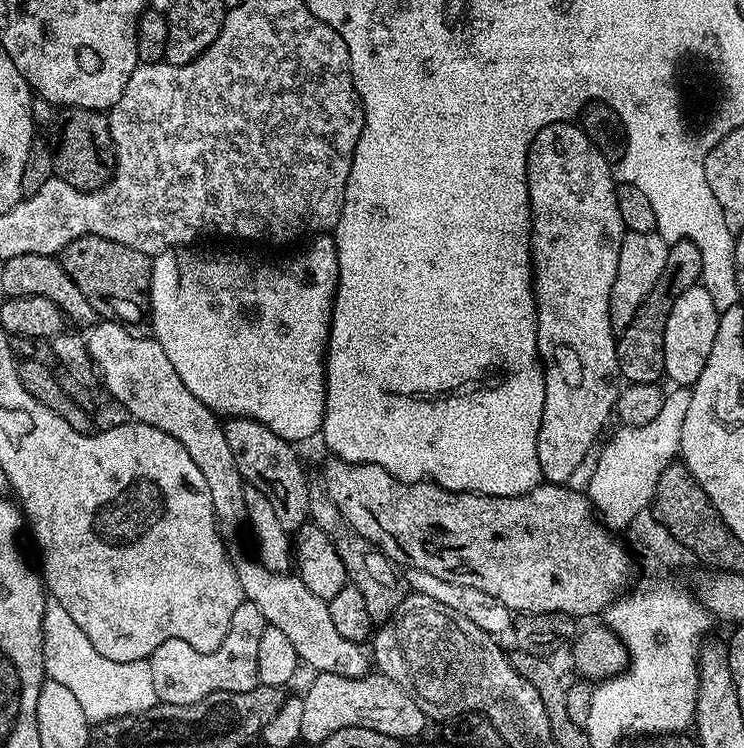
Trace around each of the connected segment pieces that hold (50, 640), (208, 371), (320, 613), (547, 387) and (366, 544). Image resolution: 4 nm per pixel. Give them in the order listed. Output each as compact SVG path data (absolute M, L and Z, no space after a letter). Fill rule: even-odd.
M45 603L40 649L44 651L45 677L68 687L93 725L99 726L105 720L117 720L123 716L137 716L158 702L147 660L114 662L98 654L98 650L90 646L90 638L82 634L82 626L66 614L61 604Z
M320 234L301 256L292 256L285 264L271 264L268 260L251 260L248 256L211 256L208 252L195 252L195 247L181 246L167 248L158 253L152 261L152 310L150 313L151 335L166 350L178 378L186 385L186 390L194 394L206 407L217 414L235 418L245 416L247 420L262 422L274 434L284 440L299 442L308 440L319 433L324 426L324 403L326 386L324 385L324 365L328 351L328 331L332 325L332 307L336 301L336 287L340 281L340 266L336 253L336 242L331 235Z
M252 558L242 561L241 564L237 563L235 570L244 591L244 599L254 602L254 606L262 610L265 625L282 630L282 634L290 638L301 661L305 665L309 664L313 673L333 672L342 674L346 678L369 675L369 653L359 644L346 642L346 638L338 634L338 629L330 618L328 602L318 598L318 594L306 590L299 576L271 572L269 568L265 568L263 564Z
M576 122L547 124L532 140L528 151L528 193L532 199L532 283L536 290L536 337L540 351L540 363L544 366L544 409L542 422L538 430L538 462L541 477L550 484L567 485L568 480L584 464L584 459L592 452L604 423L613 419L616 400L620 397L622 377L618 358L616 357L617 333L610 322L610 290L614 286L614 278L618 274L618 254L622 250L624 233L622 214L618 214L618 198L616 197L617 181L614 179L613 165L594 146L581 125Z
M320 494L313 499L310 520L334 542L334 550L338 550L338 558L342 558L342 566L346 566L348 583L353 584L362 593L372 621L386 622L390 617L395 616L398 606L406 595L406 585L397 565L369 540L362 538L362 534L355 532L346 522L346 518L342 518L338 506L334 506L334 502L329 500L327 495Z

